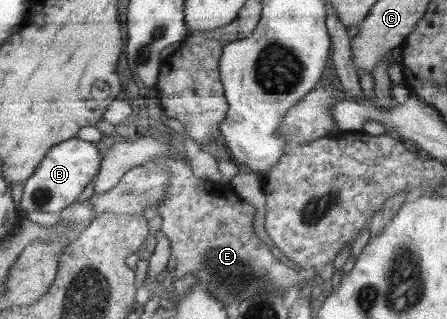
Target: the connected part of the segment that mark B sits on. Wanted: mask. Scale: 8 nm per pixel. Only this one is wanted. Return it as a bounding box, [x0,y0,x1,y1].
[20,137,101,213]

